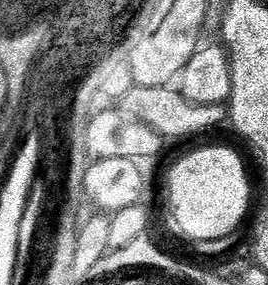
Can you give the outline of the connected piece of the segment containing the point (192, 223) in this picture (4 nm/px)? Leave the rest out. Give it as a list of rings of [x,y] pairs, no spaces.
[[[207,146],[187,154],[167,174],[167,210],[171,213],[171,230],[179,238],[188,238],[192,244],[221,240],[235,234],[251,206],[251,182],[247,170],[235,150],[227,146]]]

